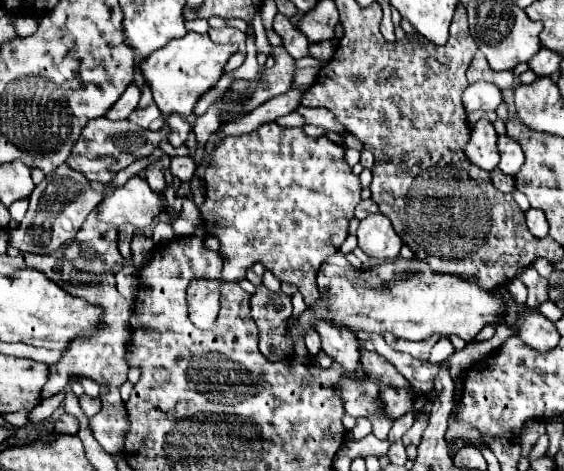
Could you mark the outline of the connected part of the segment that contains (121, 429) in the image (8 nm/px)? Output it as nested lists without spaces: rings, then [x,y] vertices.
[[[105,393],[101,397],[103,409],[95,415],[95,419],[89,419],[93,437],[99,441],[99,445],[107,451],[107,453],[123,453],[123,439],[127,433],[127,413],[123,411],[123,399],[119,397],[119,393]]]

